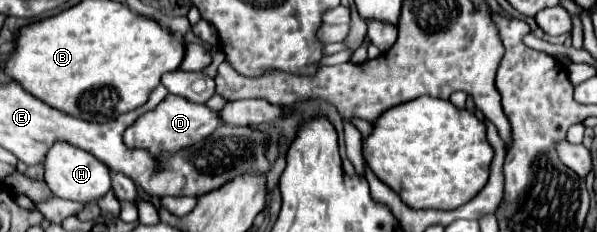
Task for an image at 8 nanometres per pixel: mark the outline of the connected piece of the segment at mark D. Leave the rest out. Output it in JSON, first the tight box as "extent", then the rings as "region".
{"extent":[124,95,224,161],"region":[[[168,95],[154,111],[148,111],[142,117],[138,117],[138,121],[124,131],[124,145],[130,149],[144,149],[158,161],[162,153],[174,155],[182,149],[188,149],[194,143],[204,141],[220,125],[224,125],[224,121],[220,115],[216,115],[214,109],[198,103],[188,103],[178,95]]]}

